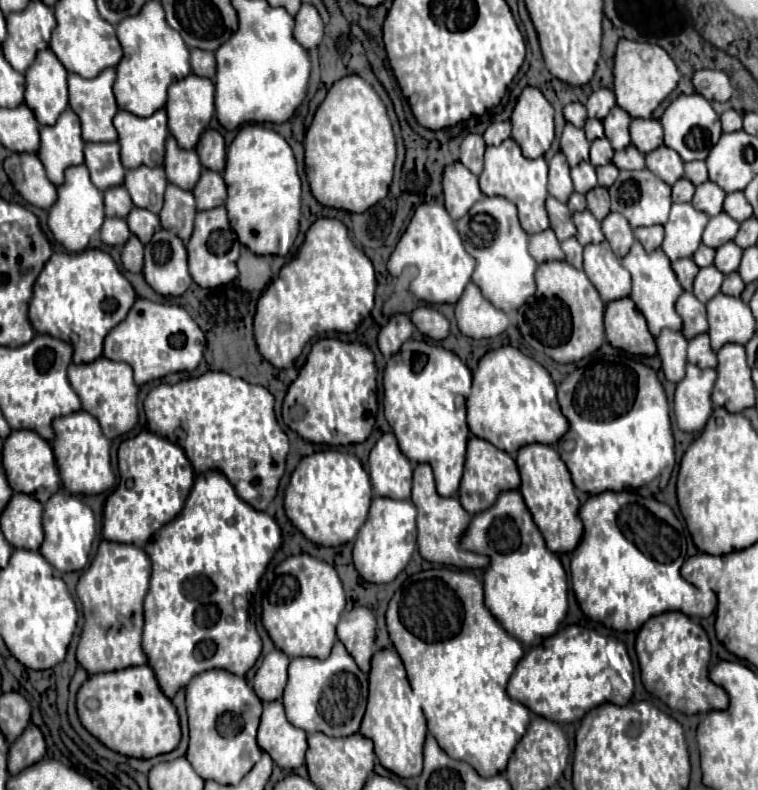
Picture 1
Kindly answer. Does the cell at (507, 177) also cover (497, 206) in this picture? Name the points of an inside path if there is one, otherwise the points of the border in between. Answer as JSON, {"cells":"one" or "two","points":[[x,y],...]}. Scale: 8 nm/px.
{"cells":"two","points":[[483,195],[505,197],[508,201],[512,201],[517,207],[520,225],[529,236]]}

